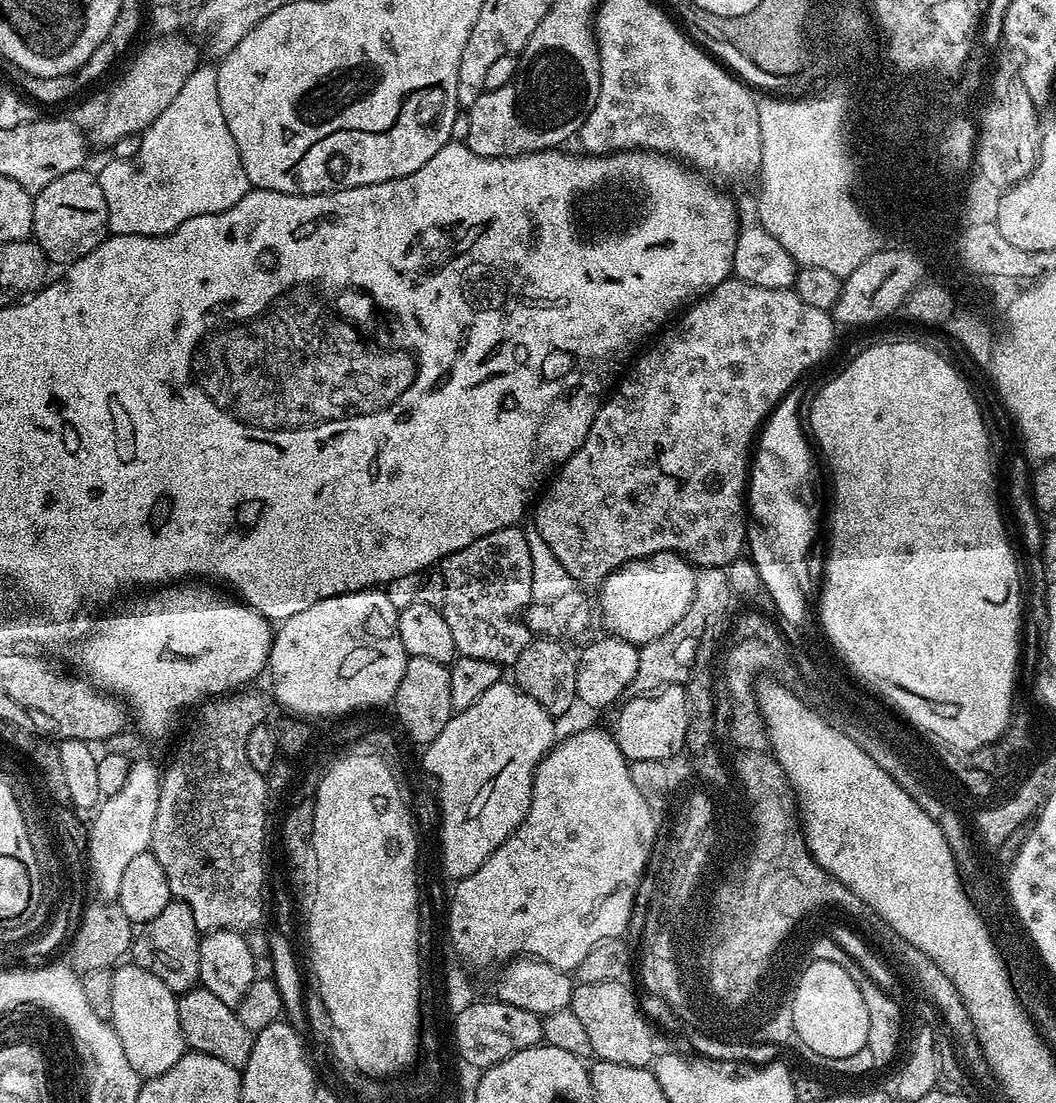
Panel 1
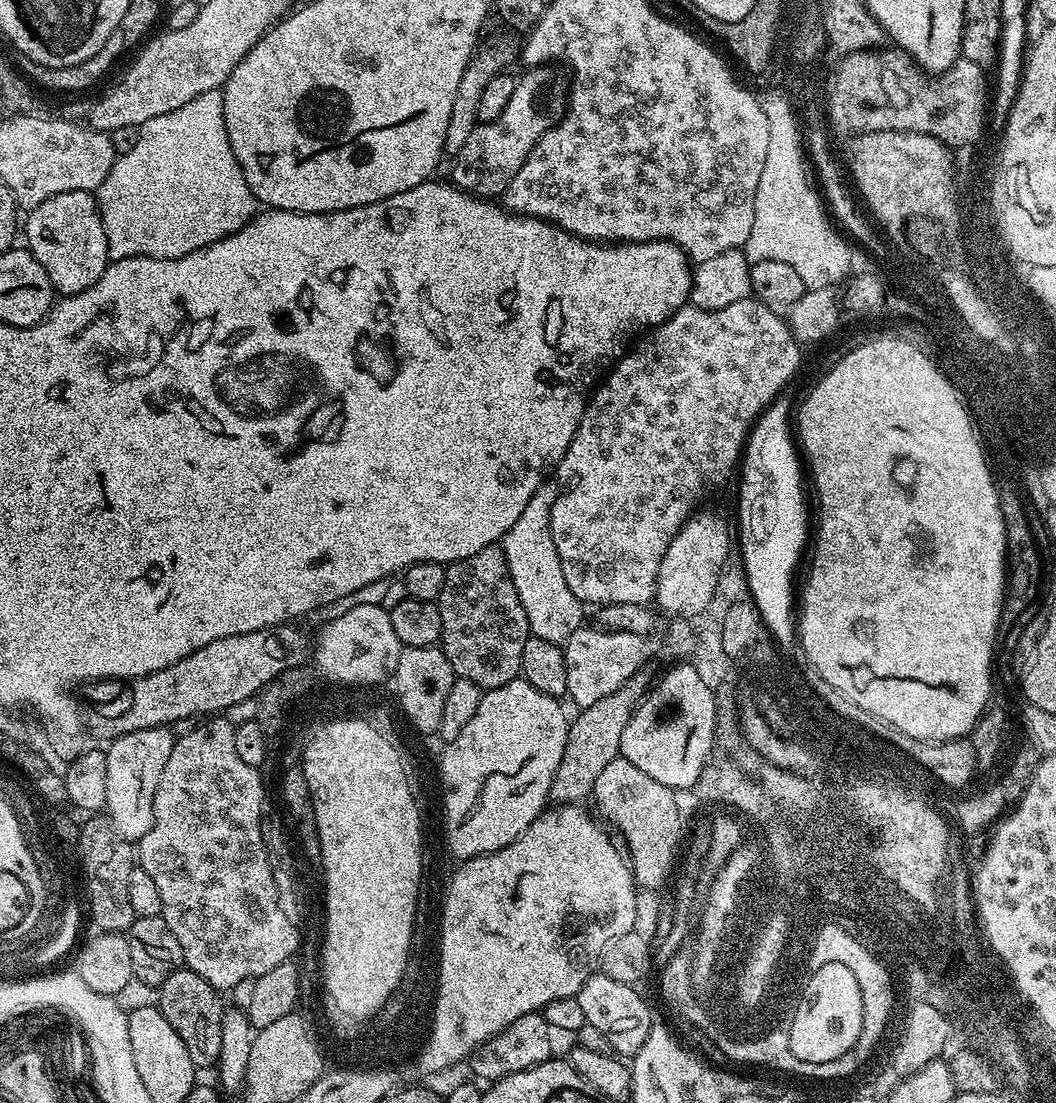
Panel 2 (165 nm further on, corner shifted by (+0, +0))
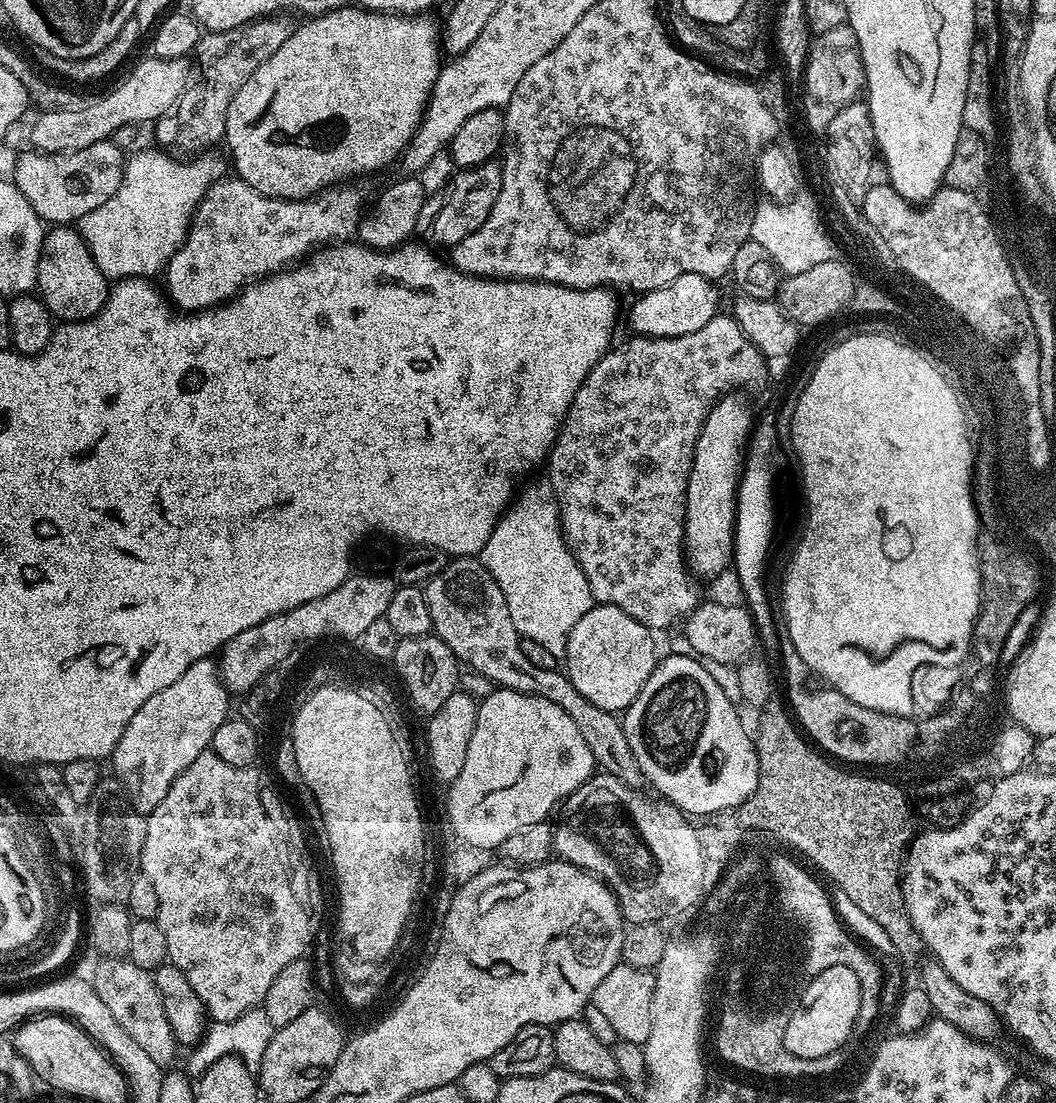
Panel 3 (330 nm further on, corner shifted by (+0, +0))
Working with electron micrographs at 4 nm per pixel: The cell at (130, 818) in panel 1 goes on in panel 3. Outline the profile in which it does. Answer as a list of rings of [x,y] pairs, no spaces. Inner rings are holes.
[[[209,658],[191,664],[178,682],[170,682],[166,690],[158,690],[158,694],[130,718],[126,730],[122,730],[122,738],[118,738],[110,763],[111,771],[122,781],[128,799],[139,812],[152,812],[154,806],[166,798],[166,790],[170,790],[176,776],[182,774],[198,754],[209,751],[214,730],[229,719],[228,699],[230,693],[220,679],[217,661]]]

